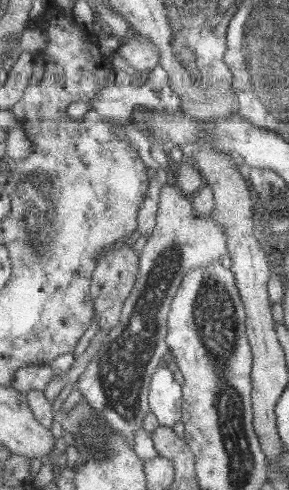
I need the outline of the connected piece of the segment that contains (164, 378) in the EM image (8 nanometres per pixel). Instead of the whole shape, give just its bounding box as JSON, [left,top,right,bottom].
[149,367,184,427]

